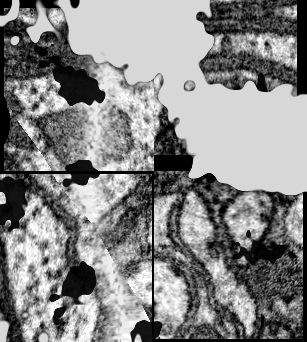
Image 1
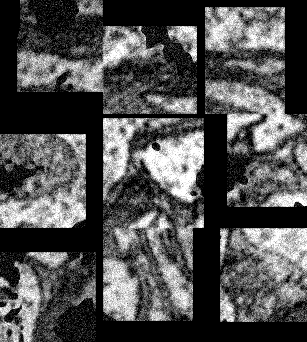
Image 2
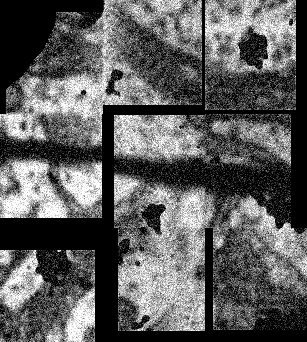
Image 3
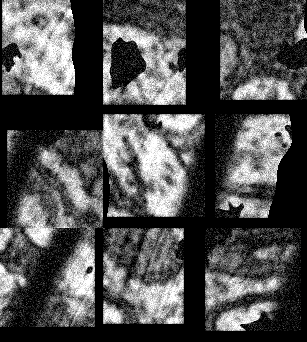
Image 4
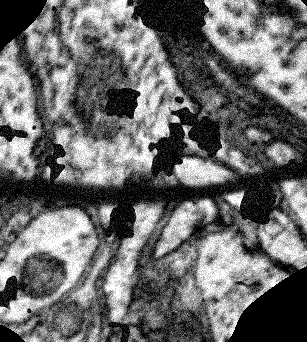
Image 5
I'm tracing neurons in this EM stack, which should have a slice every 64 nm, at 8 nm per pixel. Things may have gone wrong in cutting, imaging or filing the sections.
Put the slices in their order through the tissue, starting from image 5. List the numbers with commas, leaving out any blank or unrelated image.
5, 4, 3, 1, 2

